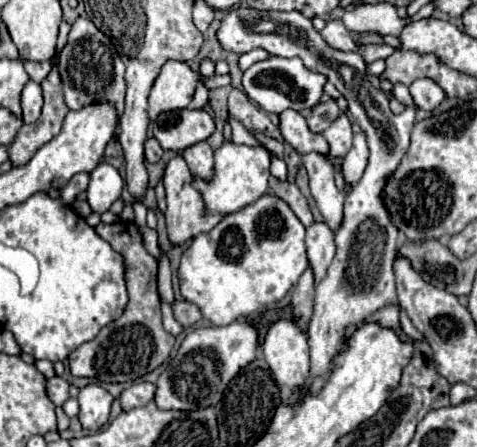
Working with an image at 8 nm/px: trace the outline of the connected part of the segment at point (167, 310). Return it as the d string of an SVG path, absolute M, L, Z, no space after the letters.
M161 302L161 314L163 314L163 328L171 334L181 334L183 332L183 326L173 318L173 312L171 312L171 306L167 302Z

